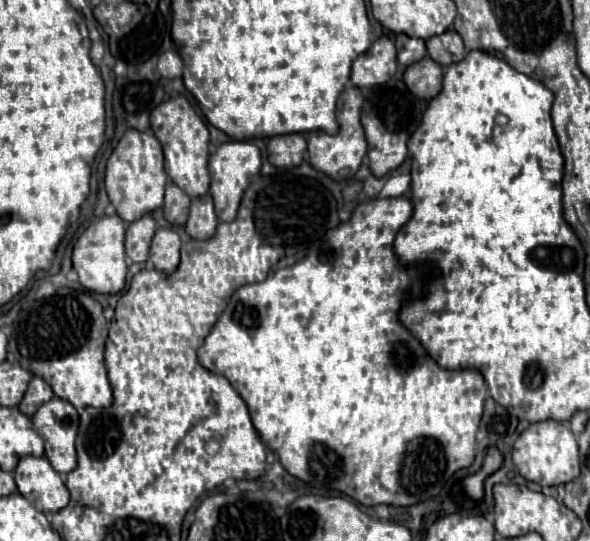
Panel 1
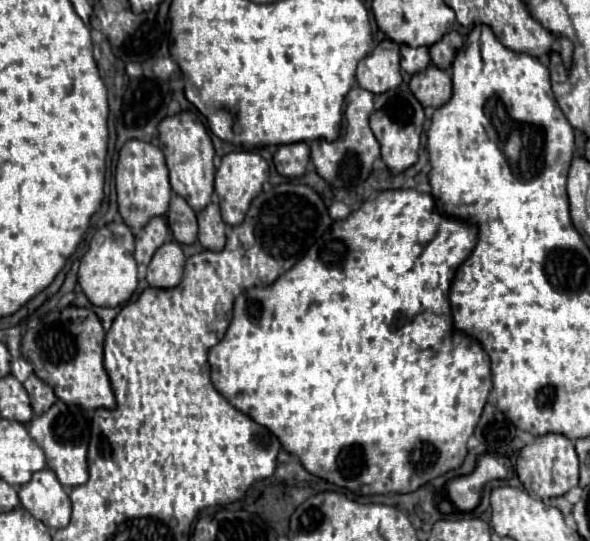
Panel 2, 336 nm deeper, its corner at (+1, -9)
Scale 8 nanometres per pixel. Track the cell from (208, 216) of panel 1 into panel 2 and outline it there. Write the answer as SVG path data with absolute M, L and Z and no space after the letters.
M210 202L198 212L198 242L206 250L222 250L226 244L226 224L220 218L216 202Z

